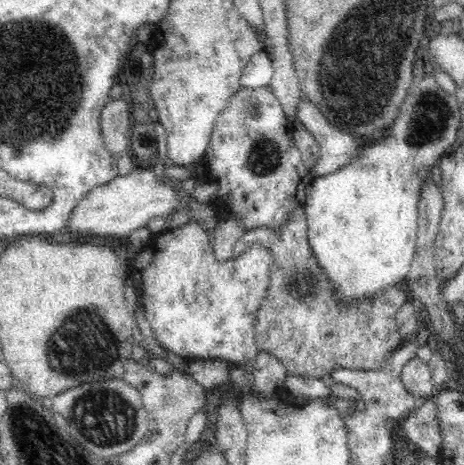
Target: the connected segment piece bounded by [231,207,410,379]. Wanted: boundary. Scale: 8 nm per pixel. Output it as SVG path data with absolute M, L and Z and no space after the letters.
M303 207L297 208L284 226L279 231L259 229L248 230L240 238L232 250L232 258L246 252L255 245L263 245L270 251L272 265L270 270L270 284L268 292L260 308L256 310L254 333L259 352L267 352L280 360L285 366L288 375L321 379L324 374L329 374L335 368L350 368L352 370L376 370L382 368L387 357L401 346L402 336L398 332L396 324L398 309L410 298L404 290L394 284L380 292L378 296L364 298L362 302L339 306L335 301L335 288L327 280L327 274L323 268L319 268L318 261L311 251L309 238L307 237L307 223Z

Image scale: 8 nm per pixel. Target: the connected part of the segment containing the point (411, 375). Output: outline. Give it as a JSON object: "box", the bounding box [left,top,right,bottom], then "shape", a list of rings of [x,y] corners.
{"box":[401,356,435,397],"shape":[[[417,356],[404,365],[401,381],[406,390],[415,397],[434,397],[435,384],[432,382],[430,365],[420,361]]]}

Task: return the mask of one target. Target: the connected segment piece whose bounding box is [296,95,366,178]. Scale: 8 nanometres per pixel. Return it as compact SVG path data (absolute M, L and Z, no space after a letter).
M304 95L298 102L296 118L314 135L320 147L320 158L310 170L313 178L336 172L338 168L356 160L360 156L360 150L366 145L362 138L332 126L318 107Z

